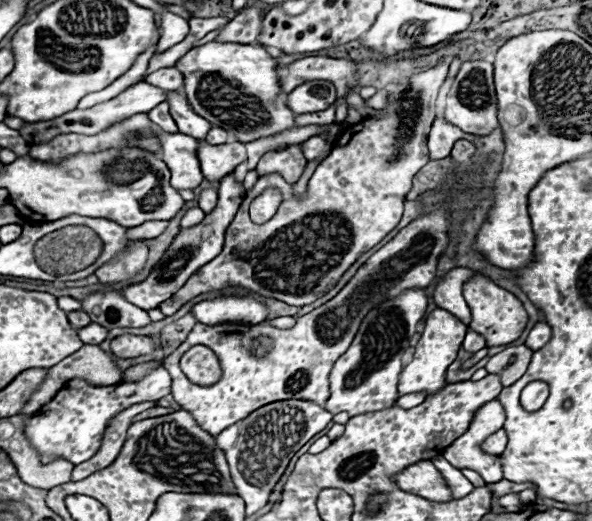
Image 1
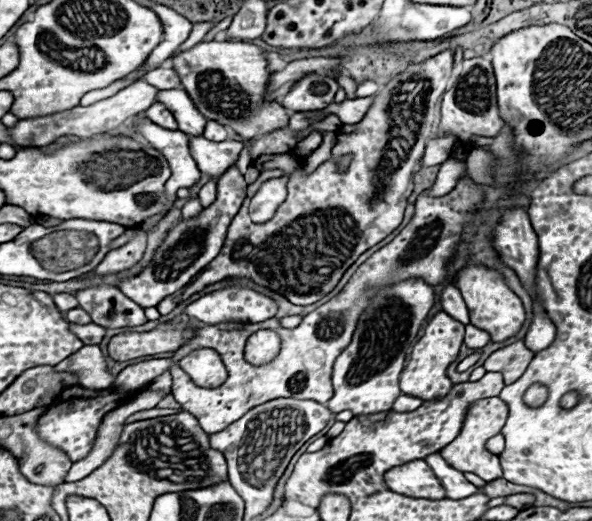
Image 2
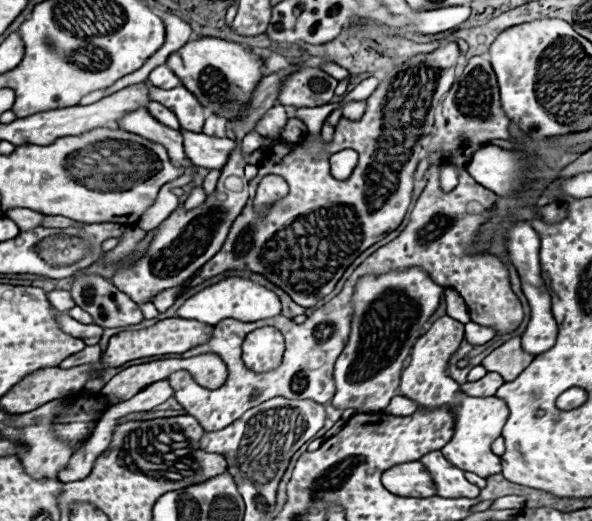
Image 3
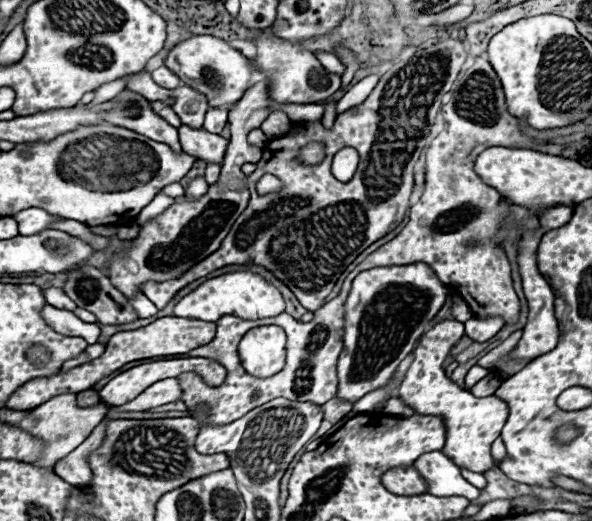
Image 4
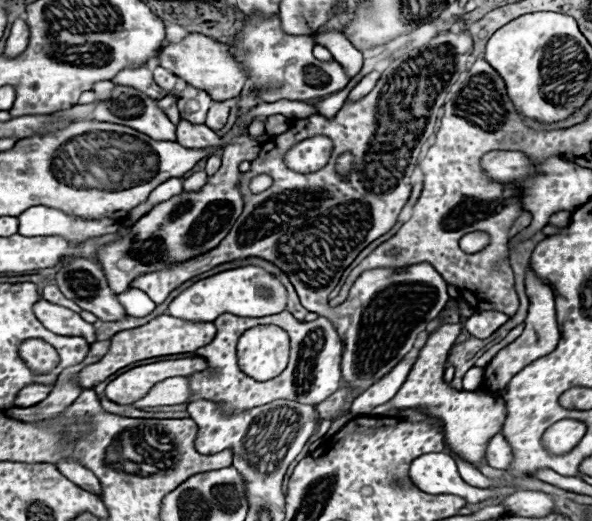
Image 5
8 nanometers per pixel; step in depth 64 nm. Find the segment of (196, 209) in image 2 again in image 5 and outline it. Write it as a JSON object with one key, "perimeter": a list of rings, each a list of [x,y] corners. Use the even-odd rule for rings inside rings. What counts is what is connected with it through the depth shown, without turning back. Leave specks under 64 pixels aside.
{"perimeter":[[[196,172],[188,180],[184,180],[184,190],[186,192],[198,192],[198,190],[202,190],[204,184],[206,184],[206,174],[204,172]]]}

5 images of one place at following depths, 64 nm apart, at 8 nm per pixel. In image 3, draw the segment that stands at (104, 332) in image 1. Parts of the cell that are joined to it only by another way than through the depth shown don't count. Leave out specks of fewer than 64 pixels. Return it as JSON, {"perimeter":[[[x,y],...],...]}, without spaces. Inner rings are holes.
{"perimeter":[[[56,314],[56,320],[60,322],[62,330],[74,338],[80,338],[84,340],[88,346],[92,344],[98,344],[100,342],[100,336],[102,336],[102,328],[98,324],[80,324],[76,320],[72,320],[68,314]]]}

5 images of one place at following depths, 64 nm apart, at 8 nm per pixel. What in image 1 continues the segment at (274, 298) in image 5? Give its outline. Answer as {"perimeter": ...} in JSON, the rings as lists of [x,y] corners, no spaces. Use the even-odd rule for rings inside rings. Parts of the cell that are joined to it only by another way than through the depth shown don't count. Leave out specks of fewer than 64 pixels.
{"perimeter":[[[220,296],[216,300],[204,300],[192,308],[198,322],[214,326],[222,322],[262,322],[268,308],[254,296]]]}

